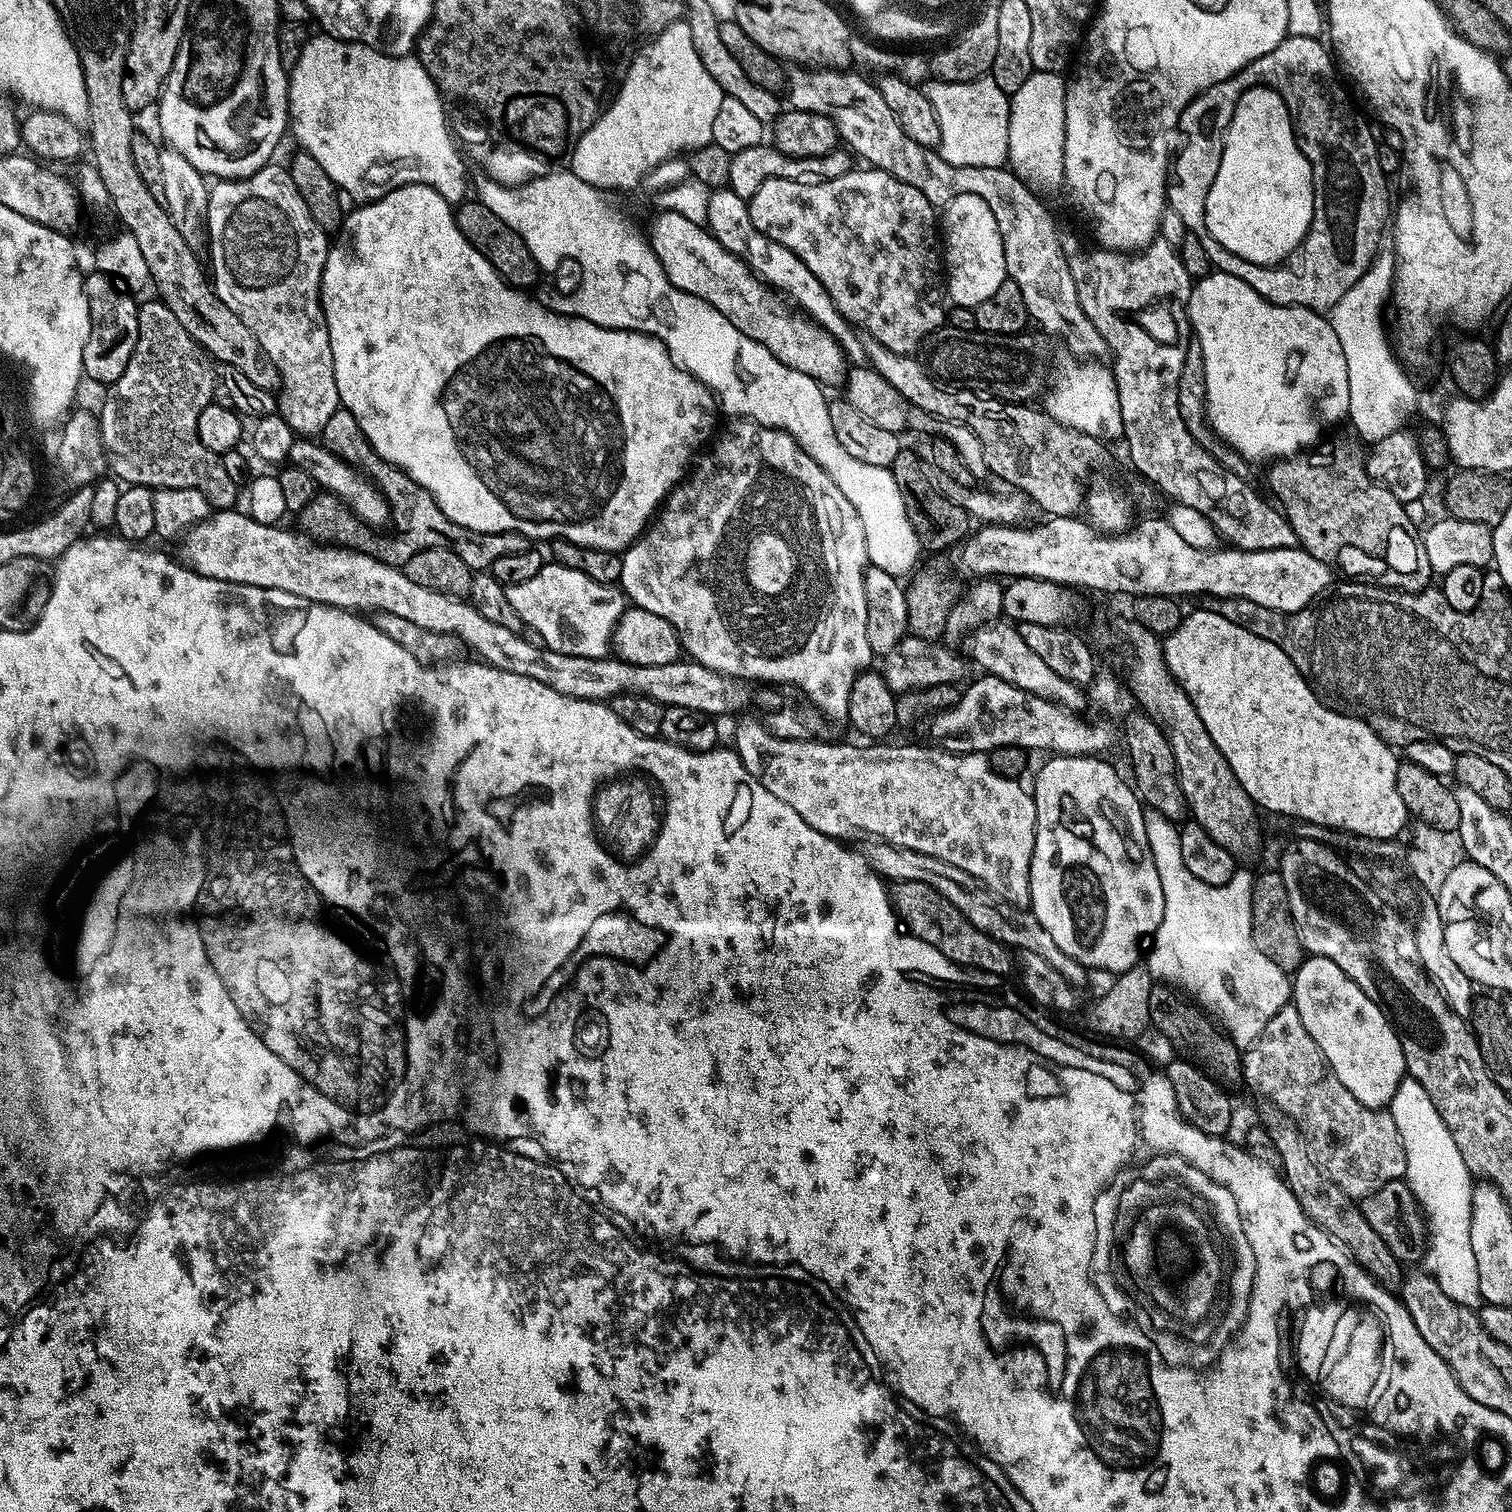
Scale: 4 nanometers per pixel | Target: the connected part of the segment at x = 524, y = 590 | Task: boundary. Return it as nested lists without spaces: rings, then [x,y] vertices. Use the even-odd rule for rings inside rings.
[[[555,562],[545,563],[544,568],[538,570],[538,574],[534,574],[534,578],[527,582],[507,585],[504,593],[510,606],[514,606],[521,625],[542,634],[544,647],[558,654],[570,654],[574,658],[605,659],[613,647],[612,635],[615,634],[616,624],[626,607],[626,597],[616,584],[594,582],[594,578],[586,578],[582,570],[570,570]]]

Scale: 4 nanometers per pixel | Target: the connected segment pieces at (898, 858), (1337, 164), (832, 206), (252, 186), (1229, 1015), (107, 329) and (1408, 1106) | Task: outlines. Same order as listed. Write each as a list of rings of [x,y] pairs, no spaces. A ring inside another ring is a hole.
[[[872,842],[872,845],[866,848],[866,855],[870,867],[885,881],[926,882],[926,886],[934,886],[934,890],[938,890],[938,894],[942,894],[946,902],[954,902],[954,906],[958,906],[960,913],[970,922],[974,922],[978,930],[990,934],[1001,944],[1008,945],[1009,949],[1016,950],[1016,947],[1020,947],[1021,953],[1029,952],[1038,954],[1038,958],[1046,958],[1046,962],[1050,962],[1050,966],[1054,966],[1054,970],[1058,970],[1058,974],[1062,974],[1062,978],[1066,978],[1073,986],[1080,986],[1080,983],[1090,976],[1089,969],[1070,958],[1070,954],[1058,950],[1058,946],[1054,946],[1054,938],[1050,938],[1046,926],[1038,922],[1033,912],[1006,902],[1006,898],[994,894],[994,890],[990,890],[982,881],[974,878],[974,874],[966,874],[966,870],[958,870],[958,866],[942,862],[942,858],[918,854],[918,850],[909,848],[895,848],[892,844],[883,842]]]
[[[1287,35],[1270,54],[1262,54],[1254,62],[1250,62],[1238,74],[1210,86],[1202,94],[1195,96],[1182,110],[1178,125],[1179,135],[1184,135],[1184,141],[1179,141],[1170,164],[1170,179],[1166,193],[1166,204],[1182,218],[1185,229],[1197,236],[1202,242],[1202,248],[1209,256],[1211,267],[1217,272],[1234,274],[1234,278],[1242,278],[1250,290],[1254,290],[1264,300],[1271,304],[1293,304],[1295,308],[1312,308],[1315,312],[1324,314],[1332,309],[1362,278],[1362,274],[1372,264],[1378,249],[1381,247],[1380,235],[1384,232],[1384,223],[1390,220],[1390,204],[1388,208],[1388,180],[1384,177],[1384,168],[1380,165],[1380,152],[1376,149],[1376,140],[1368,129],[1368,124],[1356,113],[1354,105],[1348,101],[1340,80],[1336,77],[1337,65],[1334,56],[1327,47],[1320,45],[1321,41],[1314,37],[1298,37]],[[1247,88],[1275,88],[1286,102],[1290,118],[1294,121],[1296,141],[1306,154],[1306,162],[1310,162],[1310,170],[1314,178],[1314,208],[1312,221],[1304,241],[1279,264],[1255,264],[1246,262],[1246,258],[1238,258],[1222,242],[1218,242],[1210,234],[1204,217],[1206,194],[1210,194],[1210,186],[1214,186],[1214,178],[1218,174],[1218,162],[1222,162],[1222,146],[1224,145],[1224,129],[1228,119],[1234,114],[1234,106],[1238,98]]]
[[[864,166],[861,169],[861,172],[853,170],[842,174],[842,178],[830,178],[817,184],[803,184],[786,178],[768,178],[747,200],[750,222],[766,238],[786,246],[786,250],[796,254],[806,264],[810,274],[814,274],[814,278],[818,278],[818,282],[822,284],[826,294],[834,302],[838,314],[842,314],[844,320],[865,333],[868,331],[867,335],[871,339],[876,340],[896,356],[906,356],[915,353],[946,320],[946,276],[942,271],[942,256],[938,251],[938,212],[924,194],[914,190],[914,186],[886,174],[881,168]]]
[[[270,162],[267,166],[258,169],[257,172],[249,176],[217,179],[208,189],[207,224],[208,240],[212,243],[212,272],[210,270],[210,280],[214,285],[214,291],[218,294],[218,298],[222,298],[222,302],[226,302],[226,306],[230,306],[230,310],[234,310],[234,314],[238,314],[238,318],[242,318],[242,322],[246,326],[250,326],[254,338],[258,338],[261,352],[270,358],[270,362],[274,362],[274,366],[278,366],[282,385],[282,391],[278,396],[279,415],[283,416],[286,423],[292,428],[293,433],[303,434],[308,438],[323,433],[326,421],[330,419],[330,414],[334,414],[336,409],[341,407],[338,382],[334,382],[334,360],[328,345],[326,318],[320,305],[320,269],[323,268],[324,259],[328,253],[329,233],[321,224],[314,222],[314,214],[310,214],[310,206],[306,206],[302,194],[298,194],[298,186],[294,186],[294,178],[290,178],[287,167],[280,165],[279,168],[276,162]]]
[[[1145,815],[1146,838],[1150,846],[1150,854],[1154,854],[1154,866],[1158,866],[1158,878],[1162,878],[1162,894],[1164,895],[1164,913],[1162,922],[1156,927],[1154,941],[1156,945],[1152,953],[1146,956],[1149,970],[1157,981],[1167,982],[1179,989],[1186,988],[1201,1005],[1206,1004],[1220,1015],[1219,1023],[1223,1031],[1236,1044],[1237,1048],[1247,1050],[1266,1030],[1266,1022],[1278,1014],[1290,1003],[1292,980],[1289,973],[1278,970],[1258,946],[1254,946],[1252,937],[1252,882],[1253,873],[1238,870],[1232,876],[1231,884],[1210,886],[1206,882],[1198,882],[1190,870],[1186,870],[1186,862],[1182,862],[1182,850],[1178,846],[1180,829],[1165,816]]]
[[[97,270],[84,276],[84,293],[90,306],[90,338],[82,350],[84,376],[109,386],[122,376],[138,340],[136,312],[138,300],[131,291],[125,290],[115,279]]]
[[[1405,1078],[1400,1081],[1398,1090],[1392,1096],[1390,1111],[1394,1118],[1394,1126],[1398,1126],[1398,1134],[1402,1138],[1402,1146],[1406,1150],[1406,1182],[1416,1195],[1424,1215],[1428,1221],[1428,1250],[1424,1254],[1422,1268],[1433,1276],[1442,1286],[1446,1294],[1450,1294],[1454,1302],[1473,1310],[1483,1305],[1484,1295],[1478,1290],[1478,1262],[1474,1258],[1474,1246],[1470,1246],[1470,1218],[1472,1217],[1472,1189],[1474,1176],[1468,1171],[1462,1158],[1462,1150],[1458,1150],[1458,1142],[1446,1130],[1446,1122],[1438,1114],[1434,1102],[1430,1102],[1430,1094],[1422,1090],[1417,1080]]]

